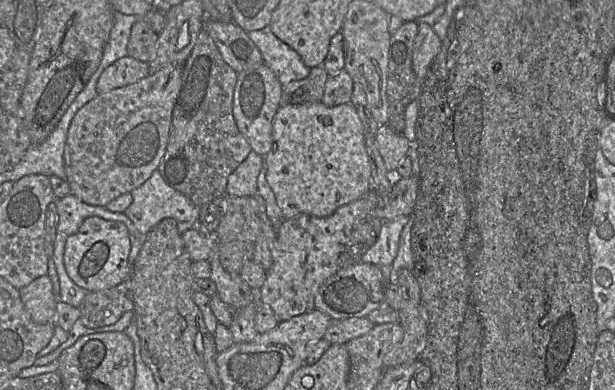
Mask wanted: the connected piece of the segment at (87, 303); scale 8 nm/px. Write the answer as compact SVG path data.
M130 279L100 291L89 291L79 305L79 320L88 328L116 323L127 311L134 311Z

